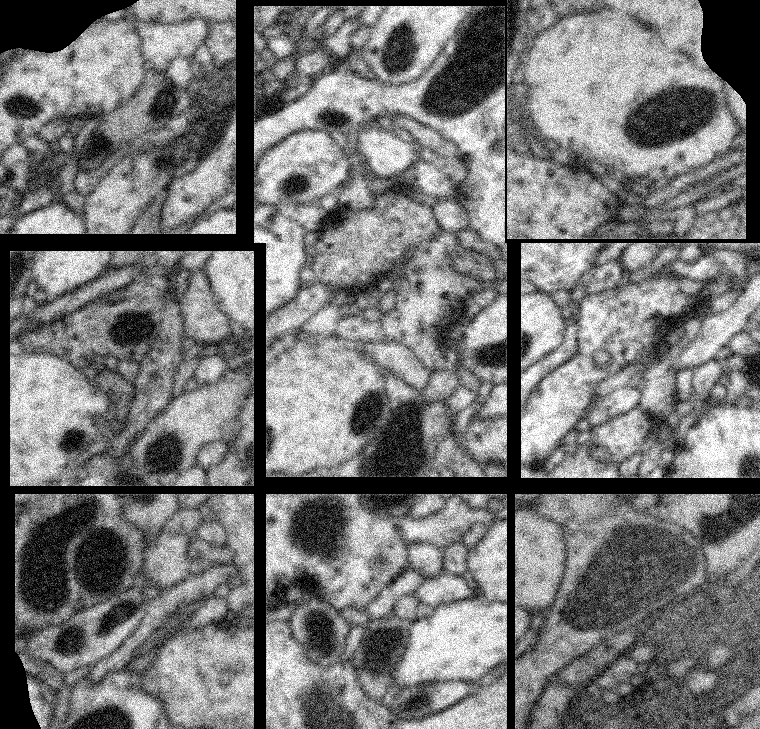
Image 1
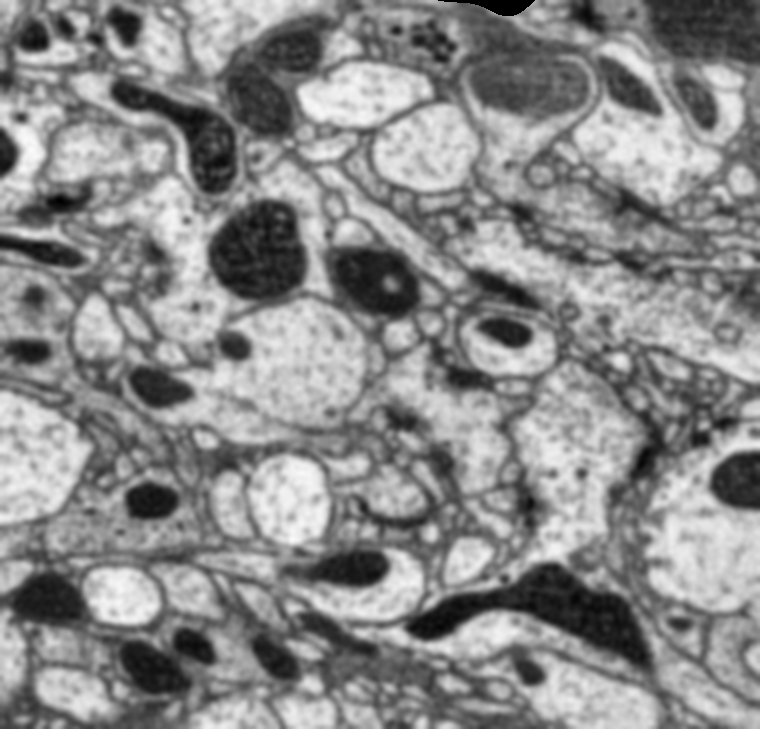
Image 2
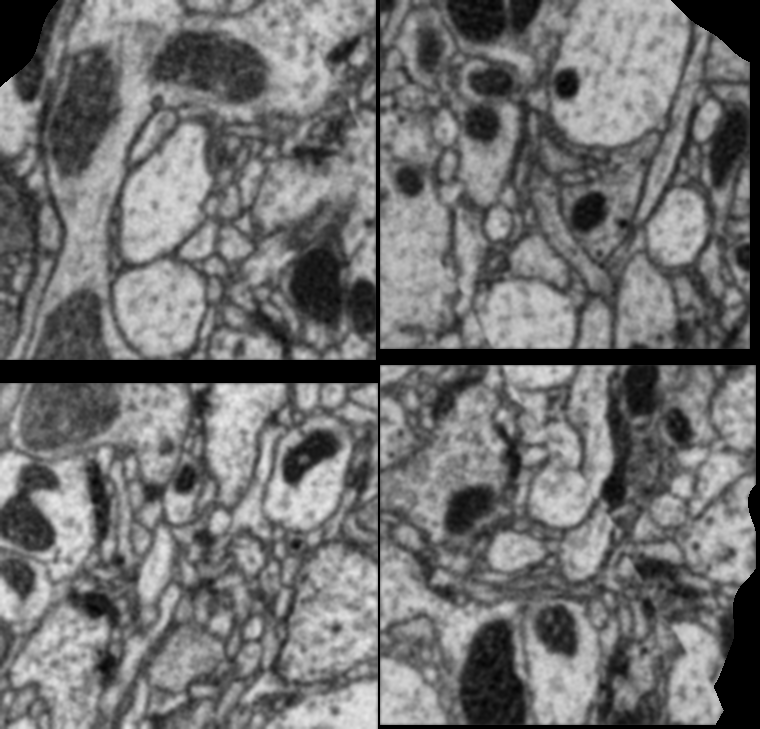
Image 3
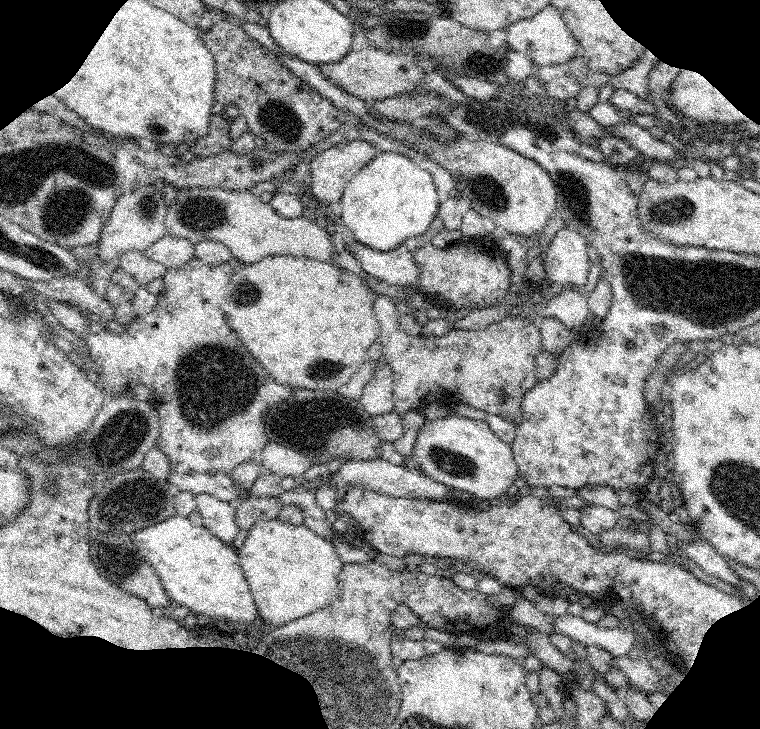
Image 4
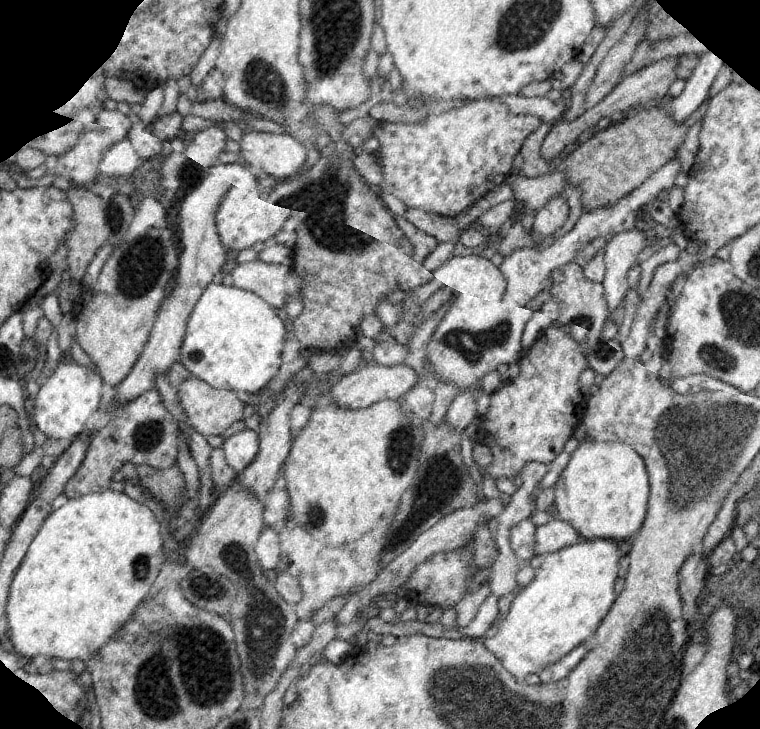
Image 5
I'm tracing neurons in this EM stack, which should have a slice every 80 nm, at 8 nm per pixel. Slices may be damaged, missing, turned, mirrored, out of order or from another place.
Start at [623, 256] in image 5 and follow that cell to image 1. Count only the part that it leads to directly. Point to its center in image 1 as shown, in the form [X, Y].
[715, 332]

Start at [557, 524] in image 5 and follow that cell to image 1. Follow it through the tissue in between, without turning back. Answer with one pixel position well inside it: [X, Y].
[444, 588]

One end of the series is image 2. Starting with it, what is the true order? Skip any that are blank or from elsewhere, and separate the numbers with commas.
2, 4, 1, 3, 5

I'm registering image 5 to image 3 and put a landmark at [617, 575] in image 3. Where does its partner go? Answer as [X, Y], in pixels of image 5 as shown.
[183, 108]

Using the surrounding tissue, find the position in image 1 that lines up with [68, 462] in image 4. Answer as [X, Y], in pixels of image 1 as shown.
[313, 689]

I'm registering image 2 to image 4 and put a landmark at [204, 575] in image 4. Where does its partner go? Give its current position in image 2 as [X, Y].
[362, 91]

